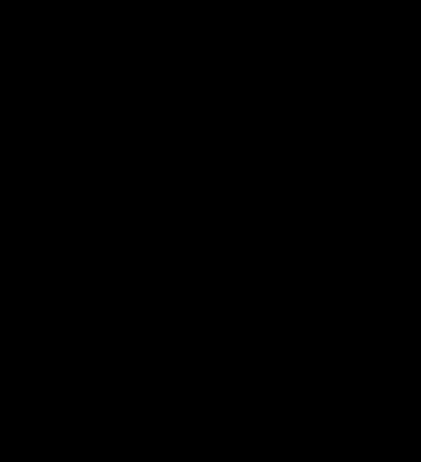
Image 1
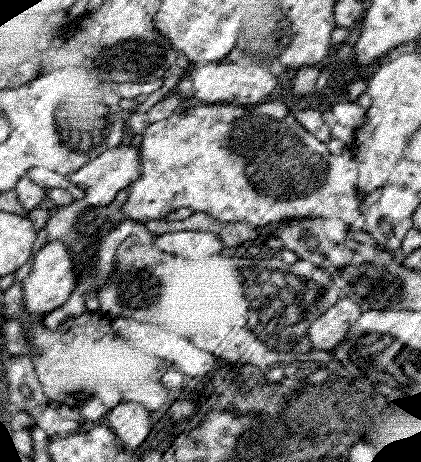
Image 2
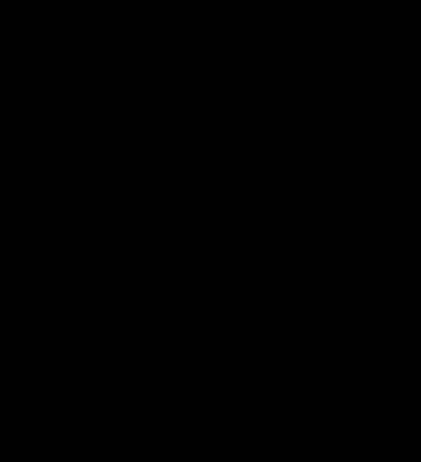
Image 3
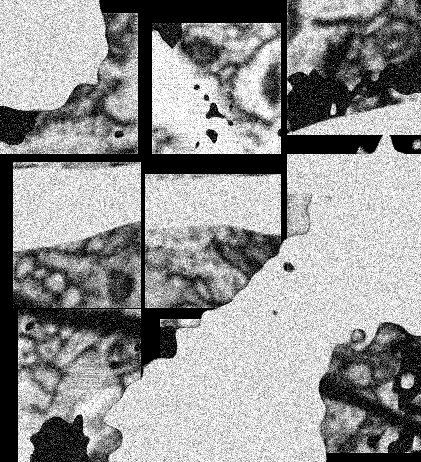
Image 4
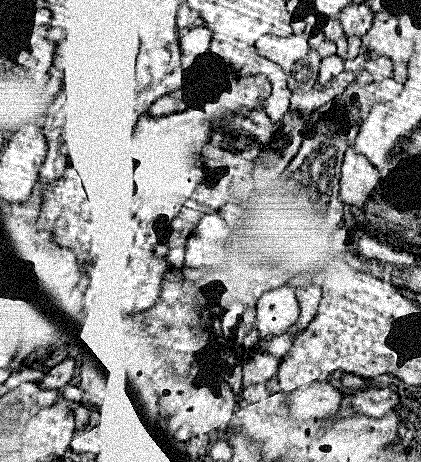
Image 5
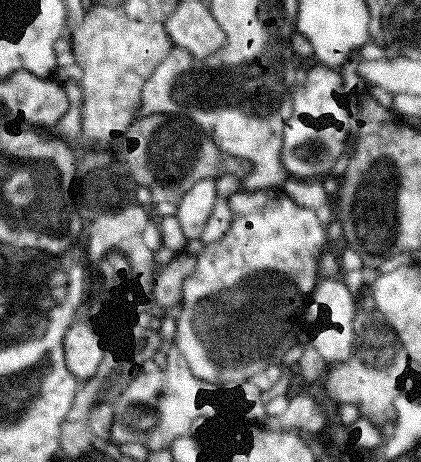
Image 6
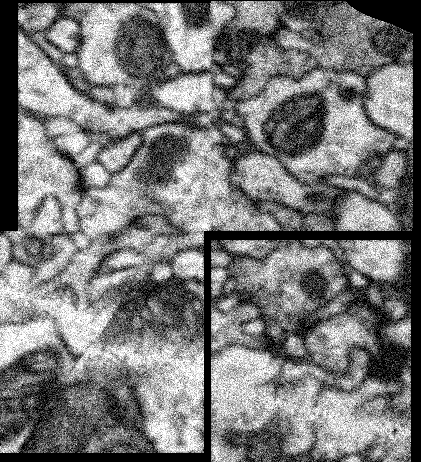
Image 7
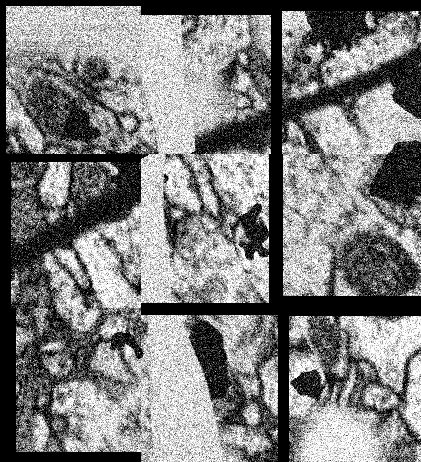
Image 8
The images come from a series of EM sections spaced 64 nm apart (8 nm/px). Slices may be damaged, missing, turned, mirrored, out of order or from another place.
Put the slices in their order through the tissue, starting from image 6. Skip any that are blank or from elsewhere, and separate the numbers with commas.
6, 2, 8, 7, 5, 4

